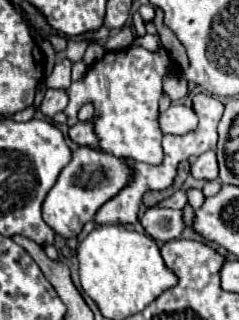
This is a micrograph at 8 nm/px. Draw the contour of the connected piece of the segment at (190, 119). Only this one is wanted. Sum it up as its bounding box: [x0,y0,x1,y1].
[158,104,198,134]

